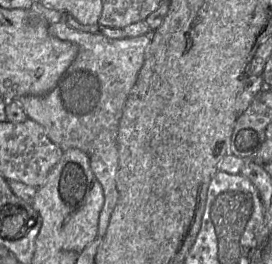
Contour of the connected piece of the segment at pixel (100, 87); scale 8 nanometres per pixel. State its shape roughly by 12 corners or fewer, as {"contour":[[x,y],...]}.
{"contour":[[57,23],[78,53],[57,85],[17,101],[118,200],[118,129],[151,36]]}

